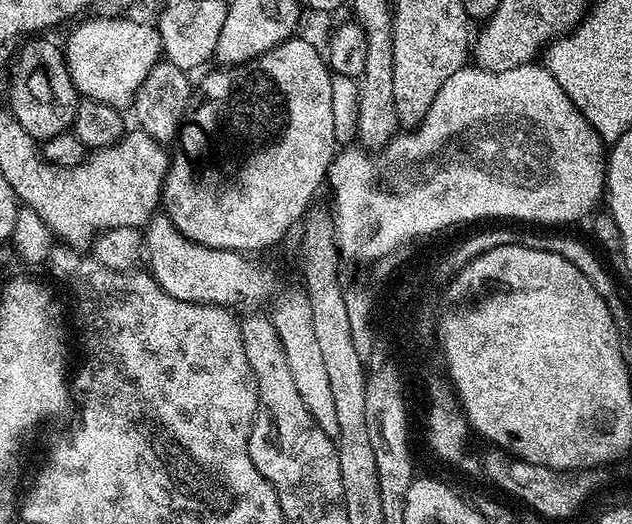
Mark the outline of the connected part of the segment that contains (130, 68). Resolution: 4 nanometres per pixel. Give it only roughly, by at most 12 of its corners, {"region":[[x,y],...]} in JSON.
{"region":[[83,20],[63,45],[77,93],[127,109],[162,59],[155,23]]}

